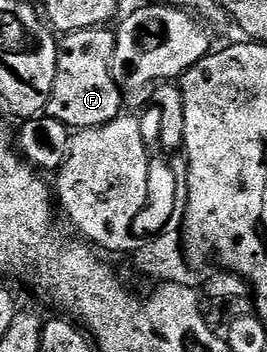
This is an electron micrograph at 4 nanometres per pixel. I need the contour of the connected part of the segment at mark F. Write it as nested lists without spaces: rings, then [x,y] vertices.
[[[108,26],[71,31],[60,40],[55,85],[47,108],[48,118],[71,129],[86,131],[107,125],[123,114],[121,91],[111,69],[116,40],[116,34]]]

